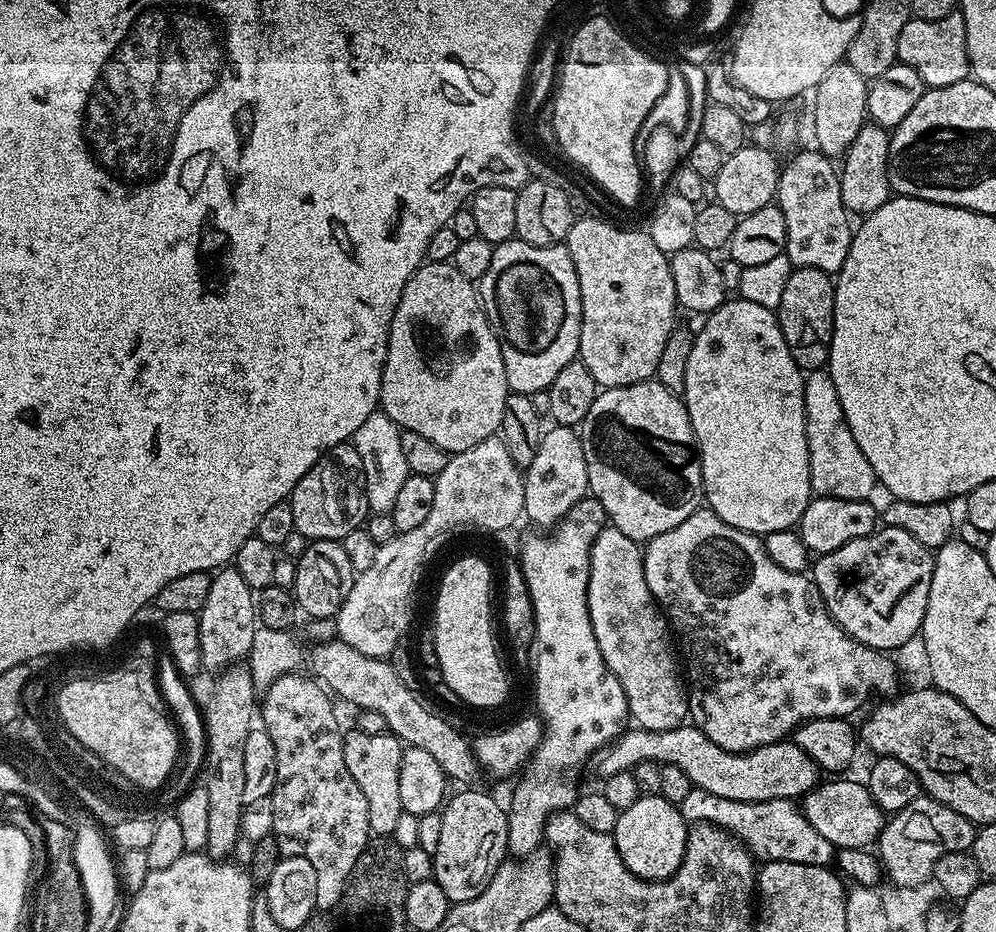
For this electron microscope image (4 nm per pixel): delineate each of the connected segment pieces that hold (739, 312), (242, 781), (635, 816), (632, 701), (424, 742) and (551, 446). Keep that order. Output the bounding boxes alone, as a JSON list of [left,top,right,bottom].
[[682,298,814,538],[202,662,258,861],[610,795,689,880],[588,526,689,732],[310,638,478,786],[523,426,589,525]]

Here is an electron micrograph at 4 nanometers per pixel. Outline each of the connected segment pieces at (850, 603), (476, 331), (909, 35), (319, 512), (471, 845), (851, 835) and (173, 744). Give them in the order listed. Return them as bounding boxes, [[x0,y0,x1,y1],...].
[[810,526,933,654],[379,262,510,454],[896,10,969,88],[290,442,370,541],[432,790,508,904],[802,778,886,850],[60,670,181,790]]

